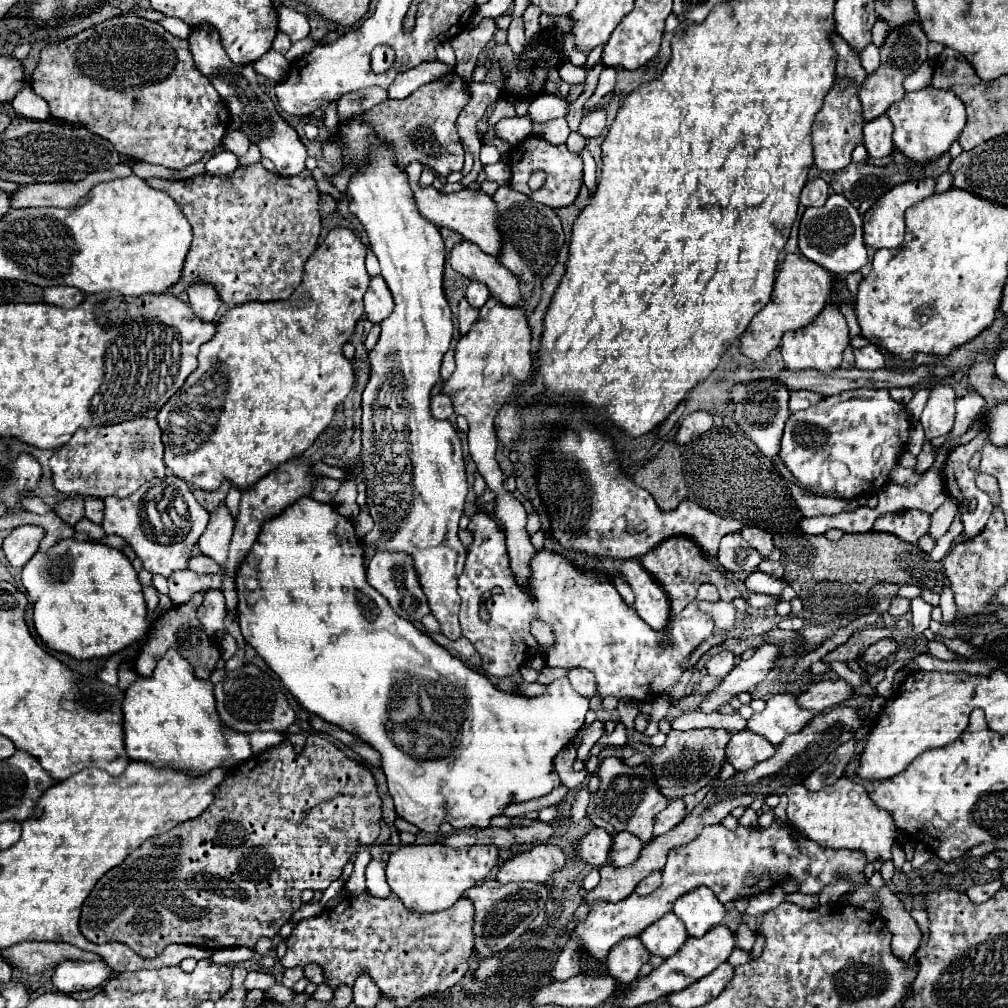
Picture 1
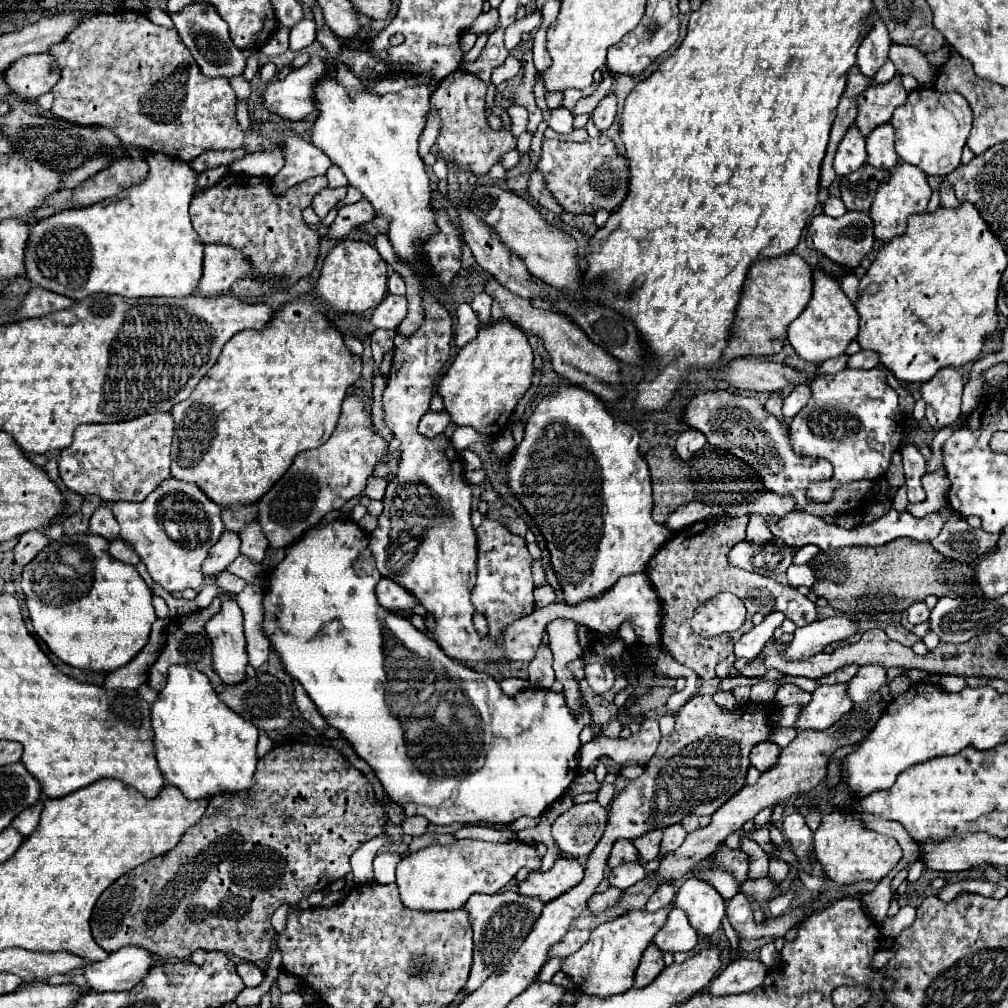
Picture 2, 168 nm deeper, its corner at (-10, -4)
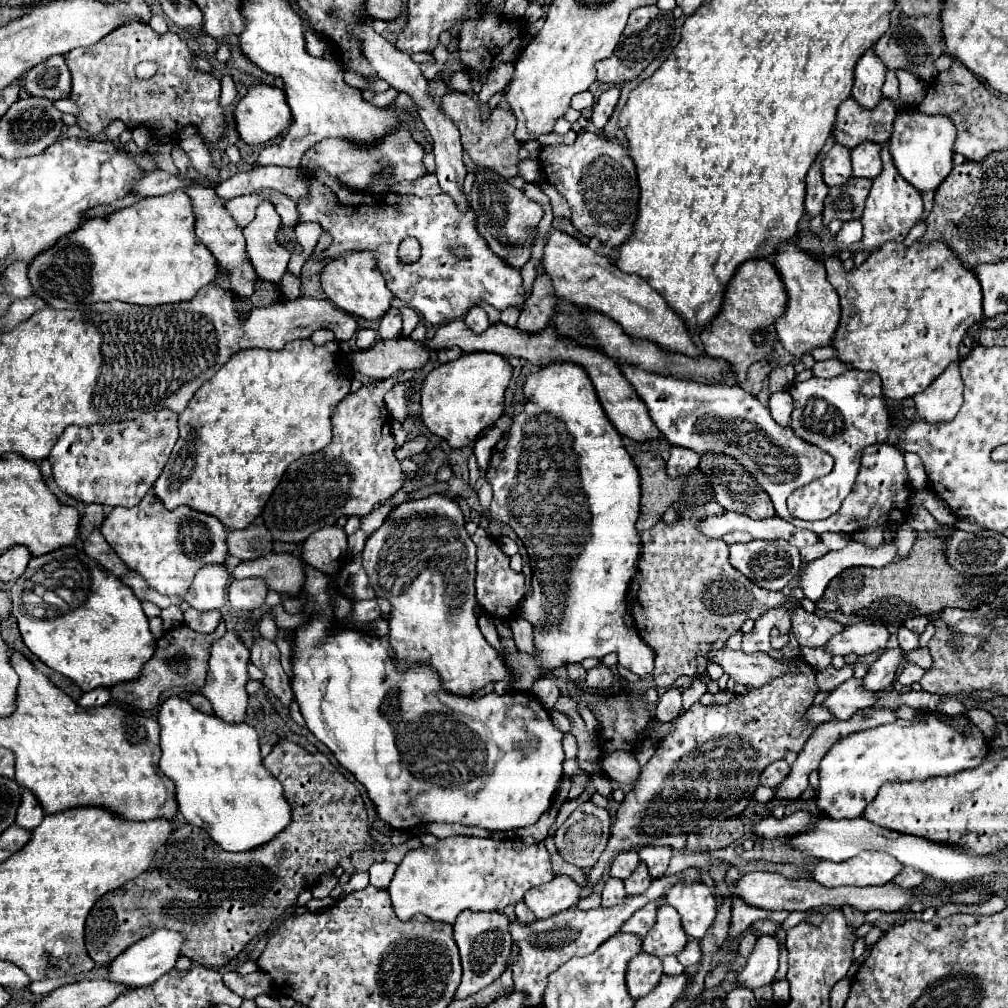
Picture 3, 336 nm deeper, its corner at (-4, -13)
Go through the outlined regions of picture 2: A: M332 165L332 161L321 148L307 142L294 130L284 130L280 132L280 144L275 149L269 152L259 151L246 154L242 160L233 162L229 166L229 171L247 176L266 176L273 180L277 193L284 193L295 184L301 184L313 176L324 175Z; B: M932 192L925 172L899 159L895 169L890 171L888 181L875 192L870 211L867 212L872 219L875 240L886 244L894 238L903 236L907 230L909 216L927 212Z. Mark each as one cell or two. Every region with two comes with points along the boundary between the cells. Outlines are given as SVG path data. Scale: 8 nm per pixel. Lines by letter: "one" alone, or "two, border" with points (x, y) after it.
A: two, border (279, 146), (282, 153), (283, 166), (274, 175), (273, 180)
B: one

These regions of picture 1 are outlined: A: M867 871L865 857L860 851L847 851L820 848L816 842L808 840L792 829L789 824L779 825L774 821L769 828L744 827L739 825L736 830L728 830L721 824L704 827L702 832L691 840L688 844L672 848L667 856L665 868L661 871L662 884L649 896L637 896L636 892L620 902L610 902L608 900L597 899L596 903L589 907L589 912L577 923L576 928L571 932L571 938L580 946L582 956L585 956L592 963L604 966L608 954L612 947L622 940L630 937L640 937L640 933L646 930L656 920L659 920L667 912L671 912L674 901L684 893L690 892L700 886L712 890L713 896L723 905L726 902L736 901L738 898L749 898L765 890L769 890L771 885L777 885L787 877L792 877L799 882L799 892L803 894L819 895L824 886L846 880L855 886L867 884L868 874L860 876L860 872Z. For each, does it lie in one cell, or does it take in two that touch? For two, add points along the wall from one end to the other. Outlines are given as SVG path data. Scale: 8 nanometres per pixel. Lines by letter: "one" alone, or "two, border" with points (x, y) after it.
A: one

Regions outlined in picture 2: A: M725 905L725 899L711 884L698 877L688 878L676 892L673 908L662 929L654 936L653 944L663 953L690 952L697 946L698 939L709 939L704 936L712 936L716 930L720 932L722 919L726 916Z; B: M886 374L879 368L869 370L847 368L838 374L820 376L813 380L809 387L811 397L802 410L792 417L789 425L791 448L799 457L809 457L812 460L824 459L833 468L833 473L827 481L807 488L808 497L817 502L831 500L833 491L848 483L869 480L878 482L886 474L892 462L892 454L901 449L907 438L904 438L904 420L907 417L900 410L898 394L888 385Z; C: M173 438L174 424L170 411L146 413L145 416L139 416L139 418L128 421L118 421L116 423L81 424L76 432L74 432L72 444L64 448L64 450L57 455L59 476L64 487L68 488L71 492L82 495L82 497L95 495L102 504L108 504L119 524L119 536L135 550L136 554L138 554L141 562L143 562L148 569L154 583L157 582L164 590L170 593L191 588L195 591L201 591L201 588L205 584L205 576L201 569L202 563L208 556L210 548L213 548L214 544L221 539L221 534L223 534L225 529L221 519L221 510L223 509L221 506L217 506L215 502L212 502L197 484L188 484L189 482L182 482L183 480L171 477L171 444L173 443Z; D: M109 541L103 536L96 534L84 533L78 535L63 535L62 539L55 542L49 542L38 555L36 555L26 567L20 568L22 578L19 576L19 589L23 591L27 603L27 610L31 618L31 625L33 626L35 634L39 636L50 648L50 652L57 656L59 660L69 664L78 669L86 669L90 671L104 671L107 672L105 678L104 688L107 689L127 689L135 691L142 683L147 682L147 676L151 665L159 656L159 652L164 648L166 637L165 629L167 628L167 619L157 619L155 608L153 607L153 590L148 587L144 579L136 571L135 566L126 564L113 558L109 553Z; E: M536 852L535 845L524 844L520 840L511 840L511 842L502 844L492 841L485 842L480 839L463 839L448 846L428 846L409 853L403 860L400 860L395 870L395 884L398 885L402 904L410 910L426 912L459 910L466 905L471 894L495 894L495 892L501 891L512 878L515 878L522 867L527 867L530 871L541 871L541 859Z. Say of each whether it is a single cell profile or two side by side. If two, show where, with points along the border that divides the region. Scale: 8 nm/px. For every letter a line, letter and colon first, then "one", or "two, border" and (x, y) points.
A: two, border (673, 906), (676, 905), (686, 914), (689, 923), (700, 937)
B: one
C: two, border (171, 477), (164, 479), (141, 500), (128, 501), (120, 499), (108, 504)
D: two, border (156, 618), (151, 625), (150, 633), (143, 647), (127, 663), (107, 673)
E: one

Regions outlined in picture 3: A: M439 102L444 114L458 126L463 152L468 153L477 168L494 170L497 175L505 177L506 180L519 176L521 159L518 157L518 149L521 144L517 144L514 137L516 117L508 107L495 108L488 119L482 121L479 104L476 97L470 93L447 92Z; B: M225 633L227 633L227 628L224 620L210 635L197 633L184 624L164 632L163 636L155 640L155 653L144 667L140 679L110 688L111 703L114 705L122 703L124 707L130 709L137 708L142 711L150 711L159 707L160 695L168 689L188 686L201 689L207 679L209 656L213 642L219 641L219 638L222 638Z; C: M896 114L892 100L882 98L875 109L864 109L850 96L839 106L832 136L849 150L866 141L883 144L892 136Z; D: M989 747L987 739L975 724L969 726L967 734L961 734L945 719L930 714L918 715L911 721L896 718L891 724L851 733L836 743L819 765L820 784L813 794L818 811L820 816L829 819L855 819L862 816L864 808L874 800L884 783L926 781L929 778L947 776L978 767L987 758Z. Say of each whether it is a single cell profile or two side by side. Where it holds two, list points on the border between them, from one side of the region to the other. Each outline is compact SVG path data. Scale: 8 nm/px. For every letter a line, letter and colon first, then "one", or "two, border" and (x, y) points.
A: one
B: one
C: one
D: one

